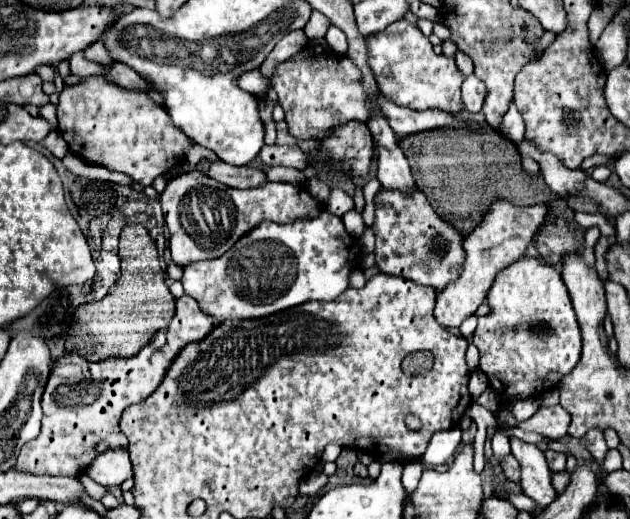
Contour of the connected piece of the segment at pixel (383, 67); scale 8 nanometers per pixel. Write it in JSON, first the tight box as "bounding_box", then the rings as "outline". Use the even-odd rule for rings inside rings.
{"bounding_box":[366,21,464,113],"outline":[[[396,21],[386,27],[386,31],[366,37],[366,41],[370,43],[370,67],[374,71],[374,79],[390,103],[412,107],[416,111],[442,109],[460,113],[464,109],[460,99],[460,85],[464,75],[458,71],[454,59],[436,55],[432,51],[430,41],[422,35],[418,25]]]}

